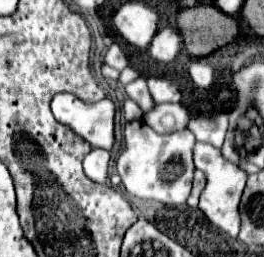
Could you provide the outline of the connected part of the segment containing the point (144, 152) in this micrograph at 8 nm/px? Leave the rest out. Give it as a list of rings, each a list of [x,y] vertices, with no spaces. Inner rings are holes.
[[[129,121],[125,125],[125,149],[117,159],[117,173],[133,197],[161,201],[165,205],[185,205],[191,193],[193,181],[193,145],[191,131],[177,131],[171,135],[159,135],[143,121]]]

